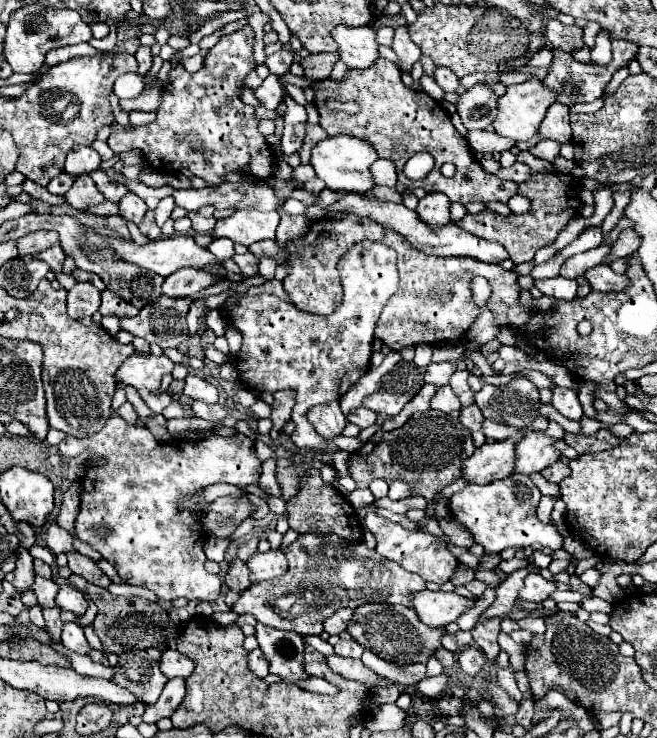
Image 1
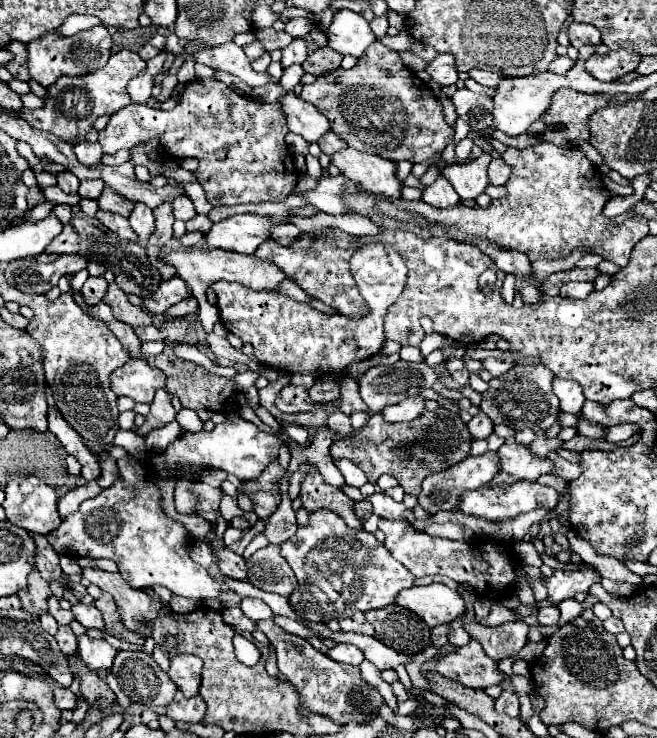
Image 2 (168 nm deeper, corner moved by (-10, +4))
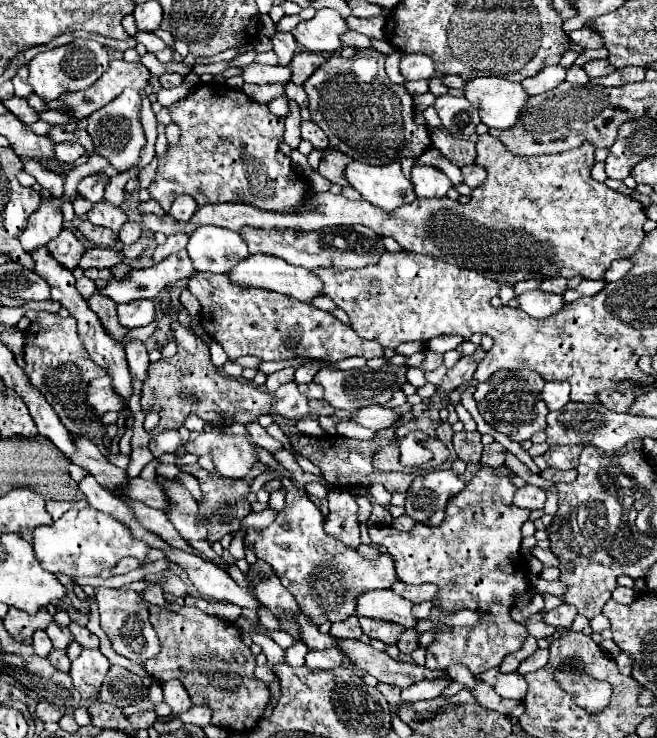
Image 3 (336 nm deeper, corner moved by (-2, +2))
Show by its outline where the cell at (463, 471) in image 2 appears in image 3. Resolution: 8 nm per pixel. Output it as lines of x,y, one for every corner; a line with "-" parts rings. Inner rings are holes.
452,470
416,476
406,492
406,514
416,522
428,522
428,518
438,508
446,508
446,502
464,486
466,484

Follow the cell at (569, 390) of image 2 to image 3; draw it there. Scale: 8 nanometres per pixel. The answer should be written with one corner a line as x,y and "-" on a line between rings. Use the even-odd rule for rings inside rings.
546,382
546,386
542,388
542,398
550,410
564,408
570,402
568,394
570,394
568,382

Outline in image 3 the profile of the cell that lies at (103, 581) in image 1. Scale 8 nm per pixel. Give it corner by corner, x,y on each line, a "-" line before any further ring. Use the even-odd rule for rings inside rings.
96,588
96,602
100,610
100,626
112,642
116,654
128,658
130,662
144,666
146,660
158,654
160,640
148,620
148,606
138,598
138,592
124,592
116,588

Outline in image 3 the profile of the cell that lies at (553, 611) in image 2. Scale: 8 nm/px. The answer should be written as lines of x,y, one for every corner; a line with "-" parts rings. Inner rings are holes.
560,604
558,608
554,608
554,610
550,610
550,612
546,612
546,616
544,616
544,620
548,622
548,624
552,624
552,626
556,626
556,628
568,628
572,622
574,622
574,618
578,616
578,612
576,612
576,608
572,608
570,604

